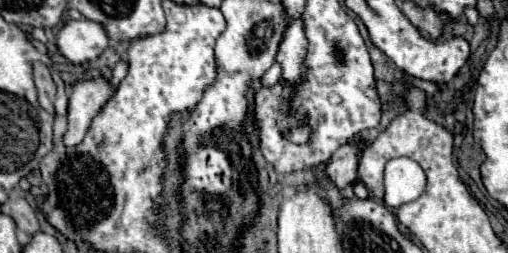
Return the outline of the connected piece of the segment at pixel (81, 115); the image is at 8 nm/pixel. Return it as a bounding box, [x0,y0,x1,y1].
[64,79,114,147]

